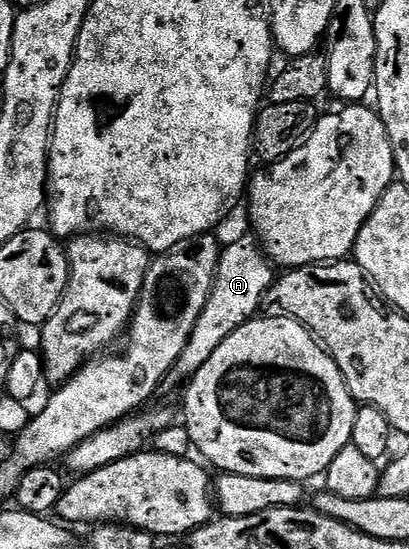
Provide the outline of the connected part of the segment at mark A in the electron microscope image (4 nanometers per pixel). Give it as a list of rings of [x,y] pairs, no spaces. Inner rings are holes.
[[[256,238],[237,239],[234,243],[224,244],[215,269],[215,281],[211,285],[211,297],[207,297],[207,305],[203,305],[203,313],[199,313],[199,321],[195,321],[191,341],[187,341],[183,353],[179,353],[179,361],[175,361],[169,370],[164,386],[180,388],[191,376],[199,373],[199,369],[207,365],[211,353],[215,353],[215,349],[219,349],[219,345],[235,333],[235,329],[254,318],[260,312],[257,310],[262,310],[265,294],[273,286],[274,278],[274,264]]]

